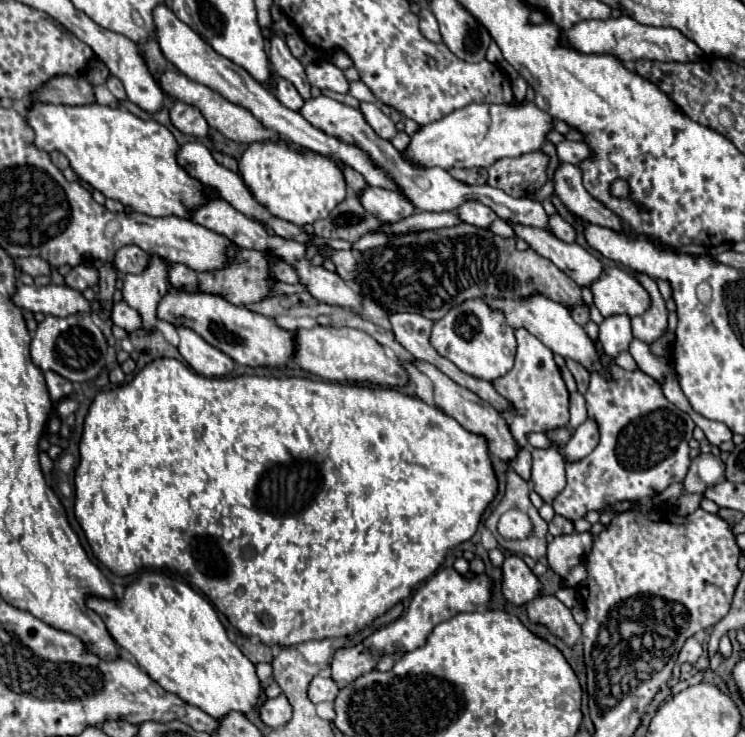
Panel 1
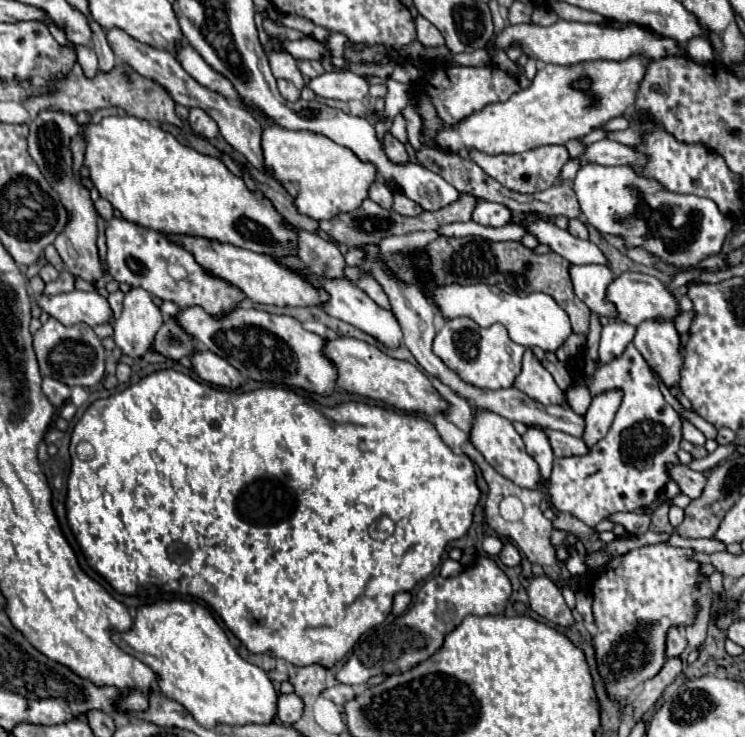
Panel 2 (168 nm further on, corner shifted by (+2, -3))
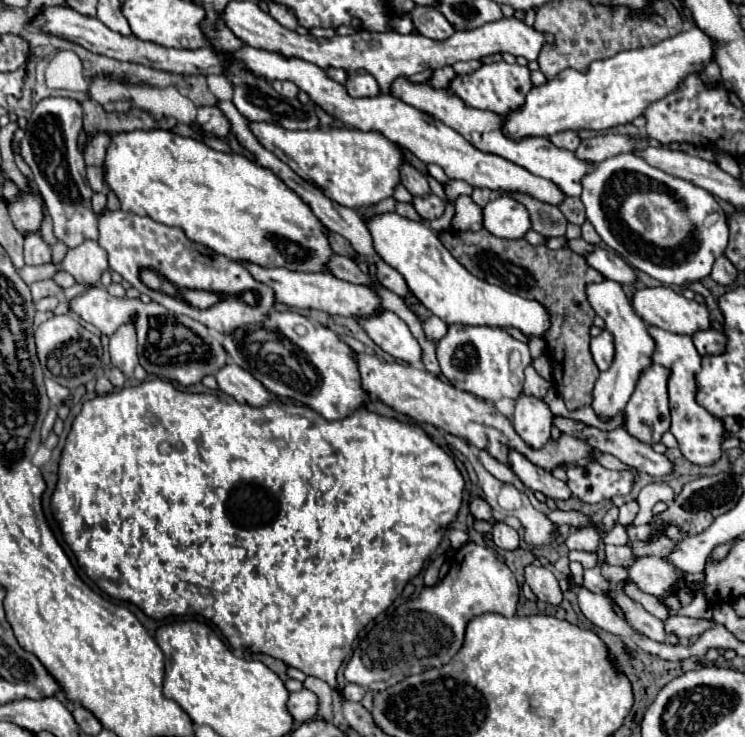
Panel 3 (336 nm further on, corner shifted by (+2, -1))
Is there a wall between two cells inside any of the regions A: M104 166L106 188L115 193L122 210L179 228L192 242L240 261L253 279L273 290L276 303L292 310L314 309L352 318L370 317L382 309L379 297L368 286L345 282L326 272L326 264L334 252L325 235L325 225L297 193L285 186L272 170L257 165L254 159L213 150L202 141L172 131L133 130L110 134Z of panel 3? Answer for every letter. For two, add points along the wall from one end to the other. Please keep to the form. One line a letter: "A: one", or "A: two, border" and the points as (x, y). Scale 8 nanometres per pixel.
A: two, border (240, 261), (253, 261), (267, 267), (280, 267), (298, 271), (325, 271)

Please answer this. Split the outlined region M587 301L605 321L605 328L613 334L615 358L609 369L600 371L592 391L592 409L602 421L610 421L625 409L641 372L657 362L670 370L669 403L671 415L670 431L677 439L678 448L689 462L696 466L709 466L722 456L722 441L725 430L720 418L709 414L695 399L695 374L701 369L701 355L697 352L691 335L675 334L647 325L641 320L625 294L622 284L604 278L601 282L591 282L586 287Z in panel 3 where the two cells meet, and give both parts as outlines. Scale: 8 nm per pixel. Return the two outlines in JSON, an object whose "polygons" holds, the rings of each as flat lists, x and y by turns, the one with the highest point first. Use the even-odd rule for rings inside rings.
{"polygons":[[[604,278,601,282,591,282,586,287,587,301,605,321,605,328,613,334,615,345,615,358,609,369,600,371,592,391,592,409,594,414,602,421,610,421,625,409,631,395,635,391,635,385,640,378,641,372,651,365,655,342,649,336,648,325,641,320,625,294,622,284]],[[648,325,649,336,655,342,651,361,670,370,669,403,671,415,670,431,677,439,678,448,689,462,696,466,709,466,722,456,722,441,725,430,720,418,709,414,695,399,696,385,695,374,701,369,701,355,697,352,691,335,675,334]]]}

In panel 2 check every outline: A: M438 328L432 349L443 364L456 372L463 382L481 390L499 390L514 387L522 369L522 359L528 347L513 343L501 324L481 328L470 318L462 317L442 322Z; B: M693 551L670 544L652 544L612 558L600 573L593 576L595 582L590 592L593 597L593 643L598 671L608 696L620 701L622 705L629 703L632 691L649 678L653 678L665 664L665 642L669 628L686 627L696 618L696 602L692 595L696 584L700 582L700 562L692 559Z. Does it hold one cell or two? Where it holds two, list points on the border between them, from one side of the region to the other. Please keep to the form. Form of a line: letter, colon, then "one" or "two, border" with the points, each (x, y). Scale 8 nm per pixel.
A: one
B: one

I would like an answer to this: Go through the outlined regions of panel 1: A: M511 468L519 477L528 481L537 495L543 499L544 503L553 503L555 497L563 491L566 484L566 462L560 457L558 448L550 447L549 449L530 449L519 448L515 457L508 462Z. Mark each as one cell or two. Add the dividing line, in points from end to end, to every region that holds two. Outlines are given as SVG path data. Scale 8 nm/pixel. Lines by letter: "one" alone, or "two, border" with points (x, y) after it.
A: two, border (531, 449), (532, 466), (531, 483)

